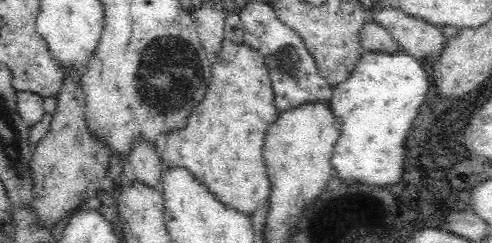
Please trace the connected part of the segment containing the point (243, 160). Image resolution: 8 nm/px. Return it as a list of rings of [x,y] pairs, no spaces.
[[[225,39],[218,52],[208,53],[207,56],[212,66],[212,82],[208,84],[208,92],[206,92],[204,100],[194,108],[194,112],[186,118],[186,121],[184,122],[186,126],[182,125],[181,128],[172,128],[172,130],[168,132],[166,135],[166,148],[161,155],[161,160],[163,161],[164,167],[178,165],[188,169],[188,171],[190,171],[190,173],[192,173],[202,184],[206,184],[224,204],[228,205],[228,208],[239,210],[240,212],[247,213],[248,216],[251,216],[265,204],[269,198],[269,192],[271,191],[271,179],[270,176],[268,176],[267,161],[264,160],[263,152],[260,152],[260,150],[264,148],[264,136],[266,136],[268,124],[272,124],[272,122],[276,120],[276,116],[279,114],[276,105],[274,104],[274,88],[272,87],[272,81],[269,77],[268,67],[264,56],[260,55],[255,48],[252,48],[252,46],[248,45],[244,40],[238,42]]]

